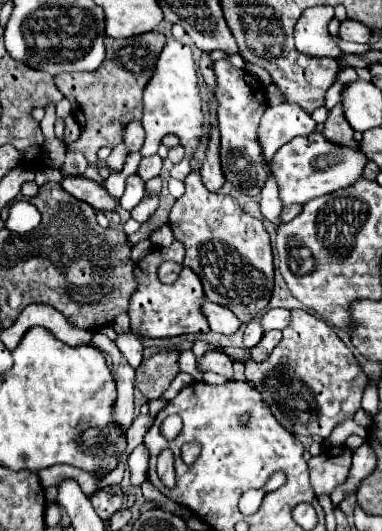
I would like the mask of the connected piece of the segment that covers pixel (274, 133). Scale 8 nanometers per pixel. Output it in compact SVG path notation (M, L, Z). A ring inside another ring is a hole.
M287 103L267 107L259 123L259 145L263 149L263 157L267 165L271 165L277 149L293 137L311 135L315 129L315 121L301 107L293 107Z

